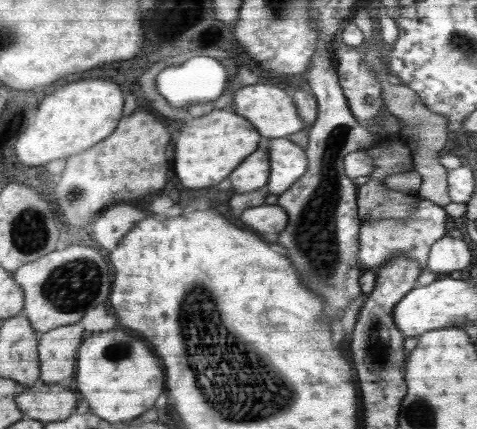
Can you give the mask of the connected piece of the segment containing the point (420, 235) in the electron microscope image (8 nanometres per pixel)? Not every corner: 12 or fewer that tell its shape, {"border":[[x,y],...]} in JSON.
{"border":[[419,196],[409,217],[361,224],[359,266],[403,254],[426,271],[449,234],[442,206]]}

